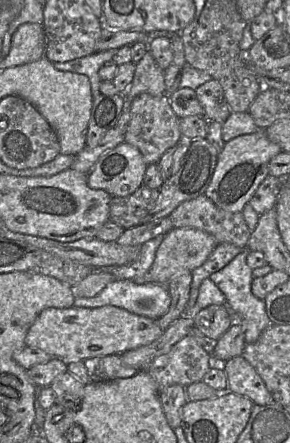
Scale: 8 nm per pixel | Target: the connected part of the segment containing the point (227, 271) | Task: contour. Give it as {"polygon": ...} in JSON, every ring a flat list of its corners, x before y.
{"polygon":[[248,249,237,254,221,270,210,275,209,279,217,285,226,298,226,305,234,321,242,324,246,344,254,343,270,324,265,301,255,297,251,291,252,269,246,262]]}

